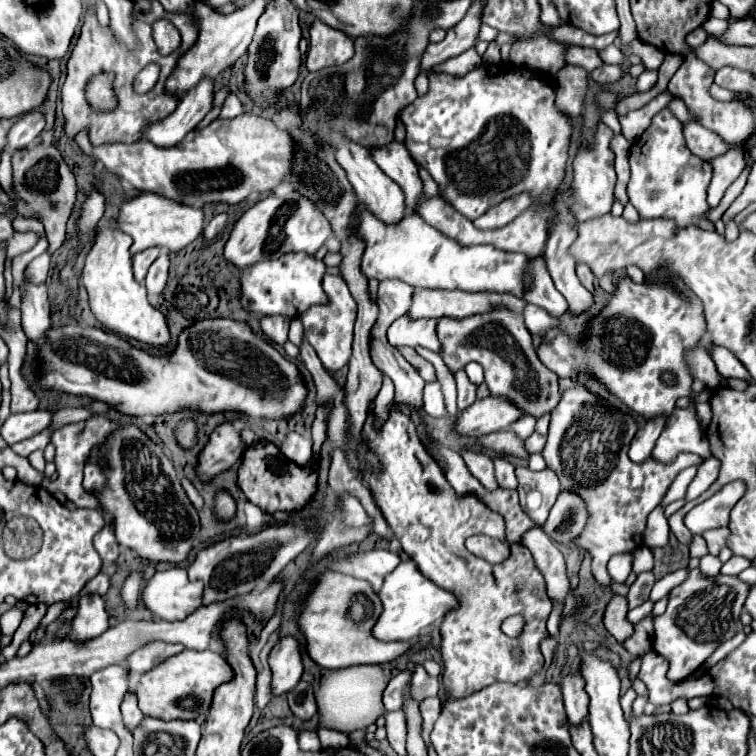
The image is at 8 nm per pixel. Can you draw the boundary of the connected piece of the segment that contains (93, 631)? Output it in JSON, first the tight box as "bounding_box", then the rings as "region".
{"bounding_box":[64,594,108,644],"region":[[[92,594],[80,600],[78,614],[70,622],[70,634],[64,640],[84,644],[86,640],[98,638],[106,630],[108,630],[108,614],[104,610],[104,600]]]}

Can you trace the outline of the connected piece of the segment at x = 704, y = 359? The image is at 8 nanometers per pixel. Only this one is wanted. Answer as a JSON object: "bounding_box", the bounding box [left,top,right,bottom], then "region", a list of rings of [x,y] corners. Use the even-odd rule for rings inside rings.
{"bounding_box":[688,348,726,390],"region":[[[698,348],[698,350],[692,350],[688,354],[688,364],[692,366],[694,370],[694,378],[700,378],[706,382],[708,388],[716,390],[720,386],[726,386],[726,378],[720,376],[720,372],[716,370],[716,364],[712,362],[712,358],[706,354],[706,350]]]}

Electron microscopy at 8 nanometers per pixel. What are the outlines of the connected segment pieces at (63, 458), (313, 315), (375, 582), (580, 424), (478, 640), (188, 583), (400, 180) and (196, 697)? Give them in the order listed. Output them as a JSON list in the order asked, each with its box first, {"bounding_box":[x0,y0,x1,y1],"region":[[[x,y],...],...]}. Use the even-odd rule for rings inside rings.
[{"bounding_box":[41,414,118,508],"region":[[[96,414],[96,416],[92,416],[92,418],[84,420],[84,422],[76,422],[76,424],[68,424],[68,426],[58,428],[58,430],[52,434],[52,444],[56,446],[58,478],[52,481],[45,477],[41,483],[42,488],[46,488],[51,494],[57,491],[66,494],[66,498],[68,498],[70,502],[74,502],[78,508],[98,508],[98,500],[82,488],[82,468],[84,468],[84,460],[88,458],[90,450],[92,450],[96,444],[104,442],[106,436],[116,430],[116,426],[118,426],[118,424],[110,422],[106,416]]]},{"bounding_box":[300,274,358,370],"region":[[[326,274],[322,280],[322,288],[328,296],[326,304],[314,304],[306,312],[302,312],[300,320],[304,324],[304,334],[308,342],[316,348],[318,358],[322,360],[326,370],[340,370],[342,366],[348,364],[352,356],[352,340],[354,340],[354,320],[358,314],[358,304],[352,298],[344,278],[340,276],[330,276]]]},{"bounding_box":[330,550,400,592],"region":[[[370,550],[358,552],[356,556],[340,558],[330,564],[332,570],[344,572],[348,576],[368,580],[372,588],[378,592],[382,588],[382,580],[400,564],[400,556],[392,554],[390,550]]]},{"bounding_box":[542,386,702,586],"region":[[[578,386],[566,390],[560,404],[552,410],[548,442],[542,450],[548,468],[558,474],[562,490],[576,490],[588,504],[590,520],[576,542],[592,554],[592,574],[602,586],[612,584],[606,570],[608,560],[614,554],[634,552],[642,546],[648,514],[662,502],[670,484],[684,468],[702,462],[694,454],[682,454],[668,466],[652,458],[634,464],[628,458],[628,448],[636,430],[638,426],[630,414],[616,410]]]},{"bounding_box":[362,402,552,698],"region":[[[372,402],[362,432],[366,432],[366,444],[370,444],[370,448],[374,448],[374,456],[378,456],[378,460],[382,460],[382,472],[378,472],[378,476],[370,476],[368,488],[374,496],[374,502],[378,504],[380,512],[384,514],[392,534],[398,538],[398,542],[402,544],[402,550],[416,562],[416,566],[420,568],[420,572],[426,578],[430,578],[440,588],[454,592],[460,598],[460,608],[452,610],[444,618],[444,624],[442,624],[442,660],[444,660],[444,672],[442,672],[444,680],[442,682],[444,682],[444,688],[452,694],[452,698],[464,698],[494,682],[514,682],[516,684],[516,682],[530,680],[536,672],[542,670],[540,642],[544,638],[548,638],[546,620],[552,612],[552,602],[546,596],[544,578],[536,570],[530,550],[526,546],[514,544],[510,558],[500,564],[490,564],[466,550],[464,542],[466,542],[466,538],[470,538],[474,534],[486,534],[490,538],[498,538],[500,542],[504,542],[504,520],[500,514],[490,512],[474,496],[456,496],[456,492],[448,484],[444,472],[438,468],[436,460],[424,448],[420,434],[416,430],[416,424],[410,420],[410,416],[392,408],[384,426],[376,428],[374,402]],[[512,614],[522,614],[526,620],[526,628],[524,628],[522,636],[518,636],[518,638],[508,638],[500,630],[502,622]]]},{"bounding_box":[142,566,202,620],"region":[[[174,566],[156,572],[144,586],[142,602],[160,620],[184,620],[202,608],[202,580],[190,580],[186,568]]]},{"bounding_box":[372,140,422,214],"region":[[[392,140],[386,146],[374,146],[372,158],[382,168],[382,172],[388,174],[404,190],[406,210],[412,214],[422,194],[422,180],[418,178],[418,168],[406,152],[406,146],[398,140]]]},{"bounding_box":[134,650,234,720],"region":[[[184,650],[174,658],[168,658],[158,668],[152,668],[142,676],[142,682],[134,688],[138,696],[140,710],[148,716],[156,716],[162,720],[204,720],[206,712],[210,712],[210,704],[214,692],[220,684],[234,678],[234,670],[226,664],[226,658],[212,650]]]}]

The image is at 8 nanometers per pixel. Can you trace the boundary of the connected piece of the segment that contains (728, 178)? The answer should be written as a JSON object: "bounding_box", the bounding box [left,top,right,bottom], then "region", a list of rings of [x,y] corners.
{"bounding_box":[708,148,746,208],"region":[[[732,148],[730,152],[710,160],[710,164],[714,166],[714,180],[710,182],[708,188],[708,204],[714,208],[722,200],[728,186],[742,174],[746,160],[742,148]]]}

